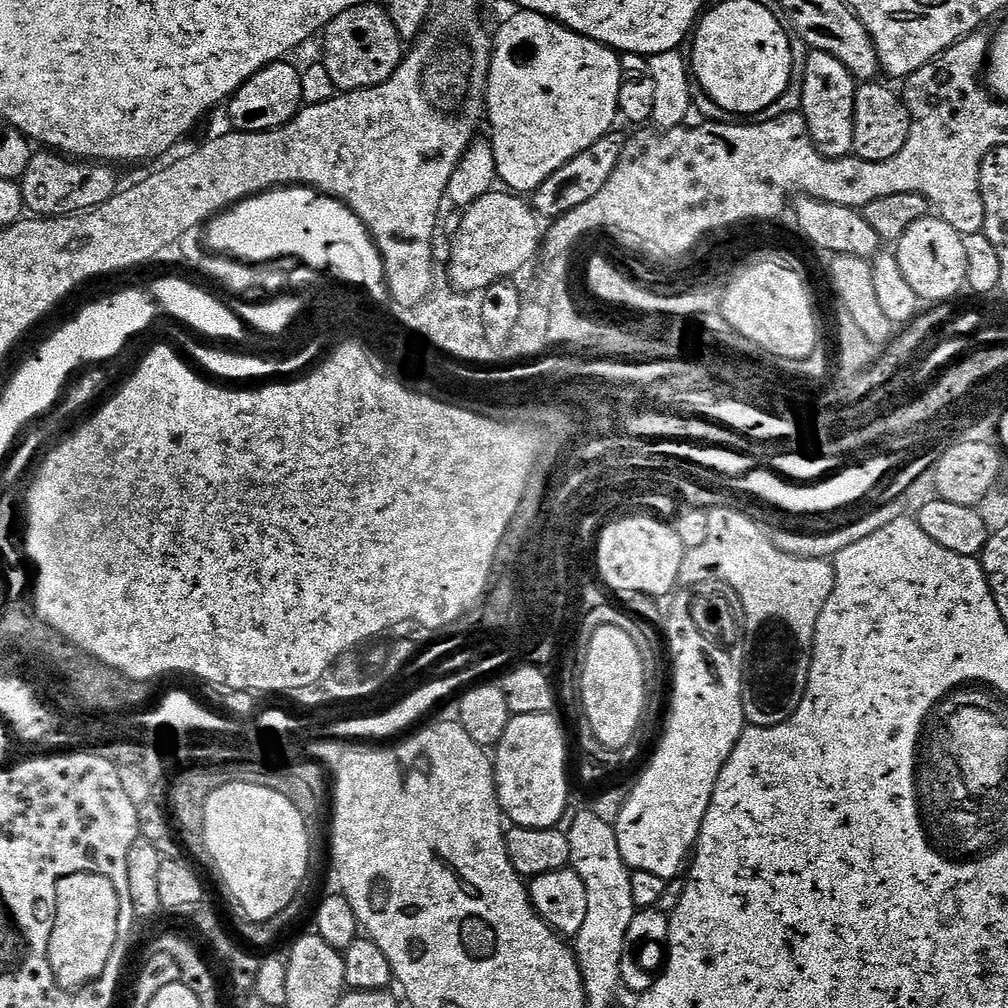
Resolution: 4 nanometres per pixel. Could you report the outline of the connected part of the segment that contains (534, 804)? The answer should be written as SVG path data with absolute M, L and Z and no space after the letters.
M552 712L513 715L494 747L496 793L503 815L517 828L555 828L568 808L568 740Z

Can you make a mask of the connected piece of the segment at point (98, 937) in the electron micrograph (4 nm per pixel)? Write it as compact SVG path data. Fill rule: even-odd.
M82 876L66 878L58 888L58 928L52 942L56 952L56 974L74 990L92 990L104 980L114 958L122 928L122 890L112 876Z

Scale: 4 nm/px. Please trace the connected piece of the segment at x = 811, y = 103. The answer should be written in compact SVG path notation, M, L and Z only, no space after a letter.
M812 50L802 72L801 115L807 122L812 144L828 160L851 155L853 148L853 108L856 101L857 81L850 71L834 56Z

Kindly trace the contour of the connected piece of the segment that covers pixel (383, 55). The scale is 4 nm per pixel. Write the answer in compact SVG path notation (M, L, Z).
M362 2L334 18L323 29L324 68L332 84L341 93L358 92L361 88L377 88L400 69L406 53L405 45L388 16L387 7Z

